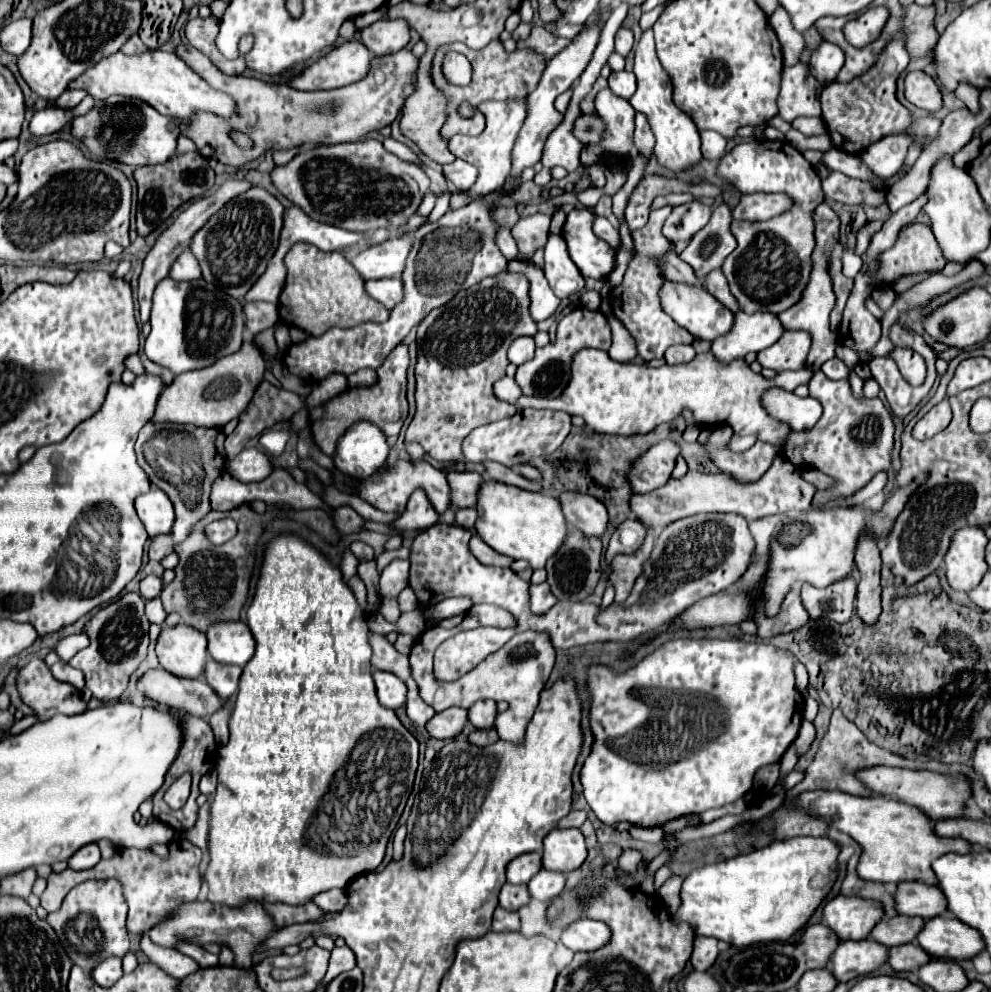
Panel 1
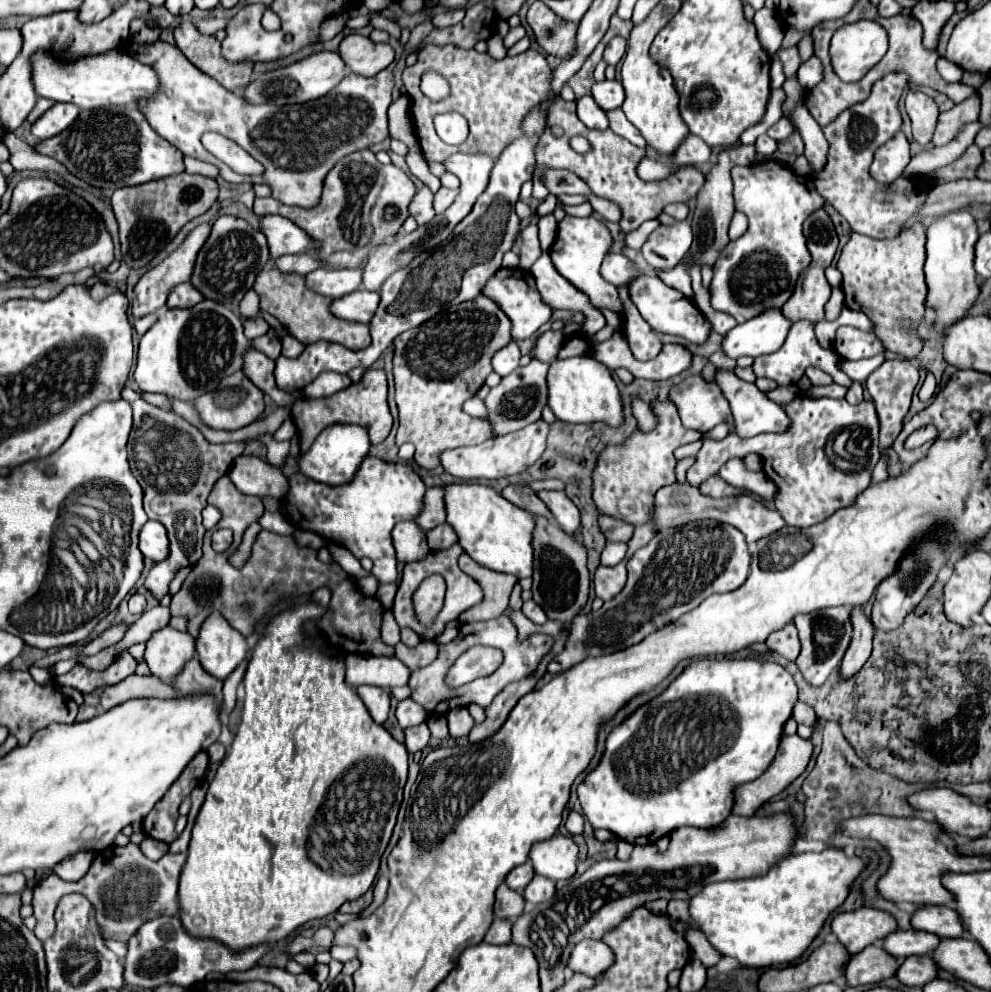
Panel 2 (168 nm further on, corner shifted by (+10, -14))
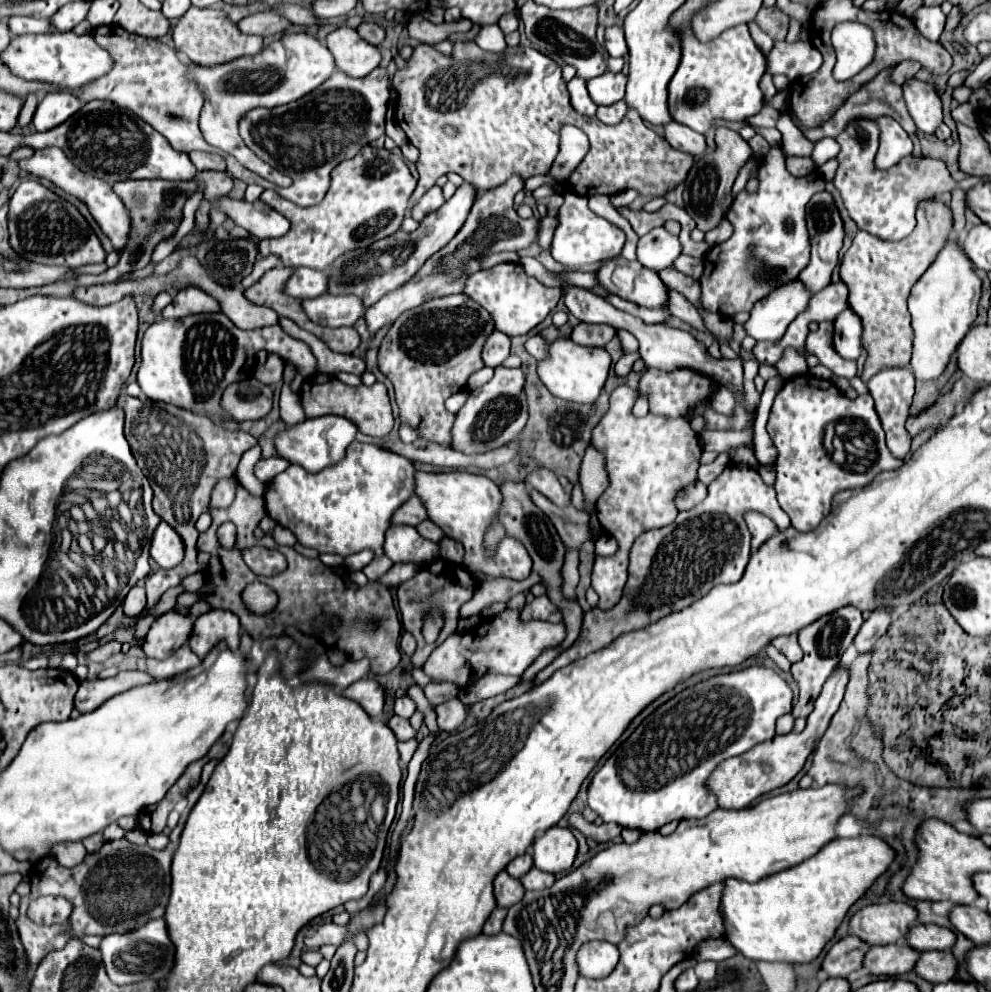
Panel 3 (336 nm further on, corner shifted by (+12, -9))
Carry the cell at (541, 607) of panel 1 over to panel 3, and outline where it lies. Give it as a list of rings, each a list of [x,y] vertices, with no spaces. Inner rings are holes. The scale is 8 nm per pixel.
[[[536,596],[532,604],[526,604],[520,612],[520,620],[546,620],[546,622],[562,622],[562,614],[558,606],[548,596]]]

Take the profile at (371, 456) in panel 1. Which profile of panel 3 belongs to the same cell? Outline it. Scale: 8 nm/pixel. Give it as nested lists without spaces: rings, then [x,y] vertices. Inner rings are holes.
[[[320,416],[320,418],[306,418],[300,424],[288,426],[282,432],[274,436],[274,446],[278,456],[286,458],[292,464],[298,464],[306,468],[308,472],[320,472],[326,466],[332,466],[334,462],[340,462],[346,454],[346,446],[354,440],[354,434],[358,428],[342,418],[342,416]]]

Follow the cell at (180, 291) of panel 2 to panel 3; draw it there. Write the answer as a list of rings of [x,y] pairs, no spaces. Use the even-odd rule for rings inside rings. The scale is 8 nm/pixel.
[[[192,286],[186,290],[180,290],[172,304],[168,304],[162,310],[164,318],[186,318],[192,314],[214,314],[214,312],[222,312],[220,310],[220,302],[216,298],[212,298],[210,294],[206,294],[204,290]]]

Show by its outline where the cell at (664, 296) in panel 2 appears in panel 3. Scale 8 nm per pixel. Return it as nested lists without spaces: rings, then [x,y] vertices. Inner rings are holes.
[[[622,256],[604,262],[596,270],[598,286],[606,294],[618,294],[638,306],[656,308],[666,302],[666,284],[656,272],[646,270],[640,262],[630,262]]]

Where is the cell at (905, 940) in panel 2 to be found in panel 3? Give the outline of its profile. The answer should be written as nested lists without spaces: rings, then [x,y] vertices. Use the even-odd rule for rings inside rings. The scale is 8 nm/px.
[[[916,924],[910,928],[906,940],[918,952],[950,950],[956,942],[956,934],[950,928],[942,928],[936,924]]]

